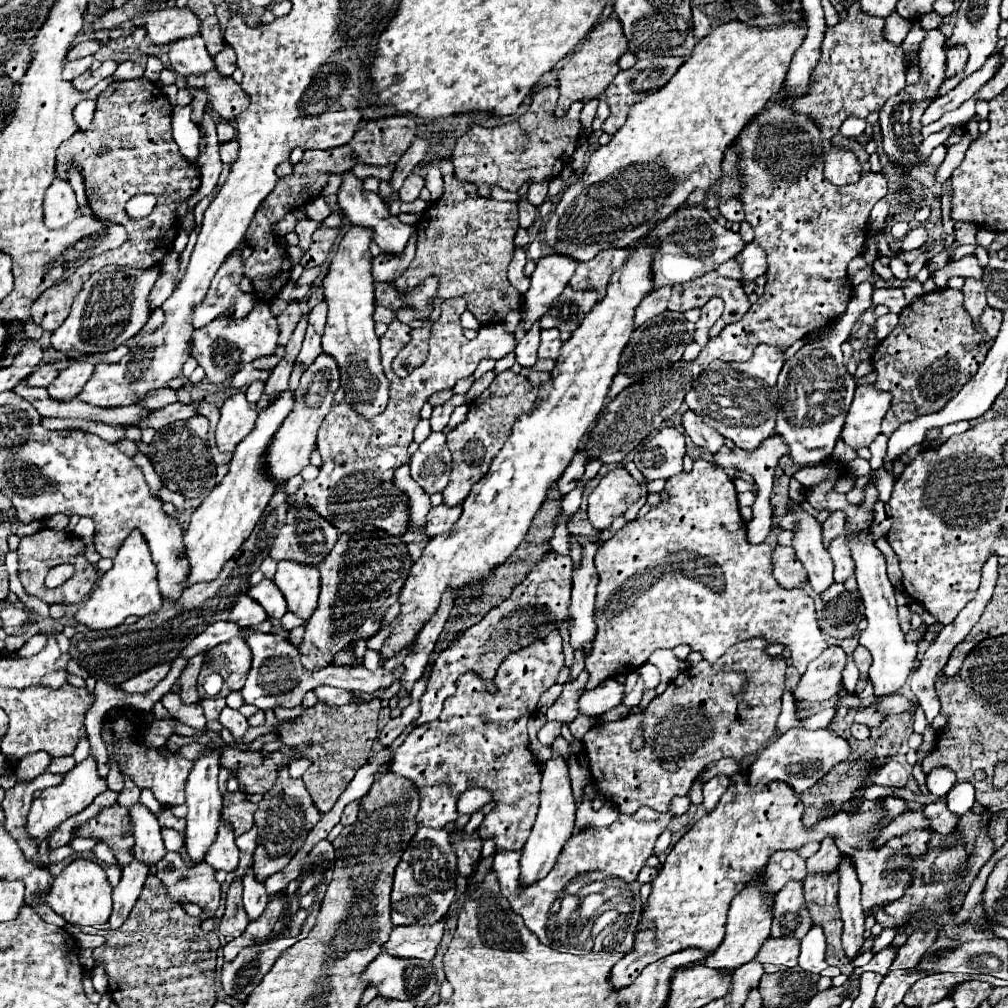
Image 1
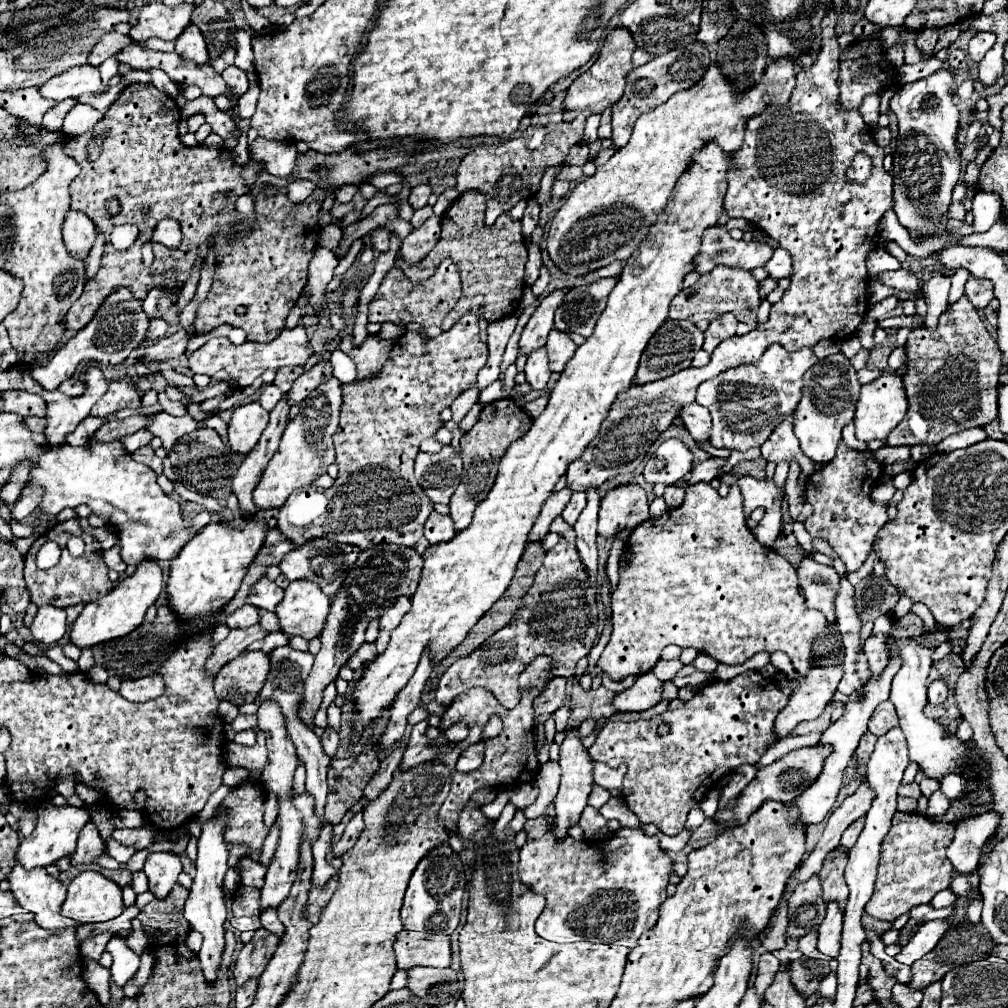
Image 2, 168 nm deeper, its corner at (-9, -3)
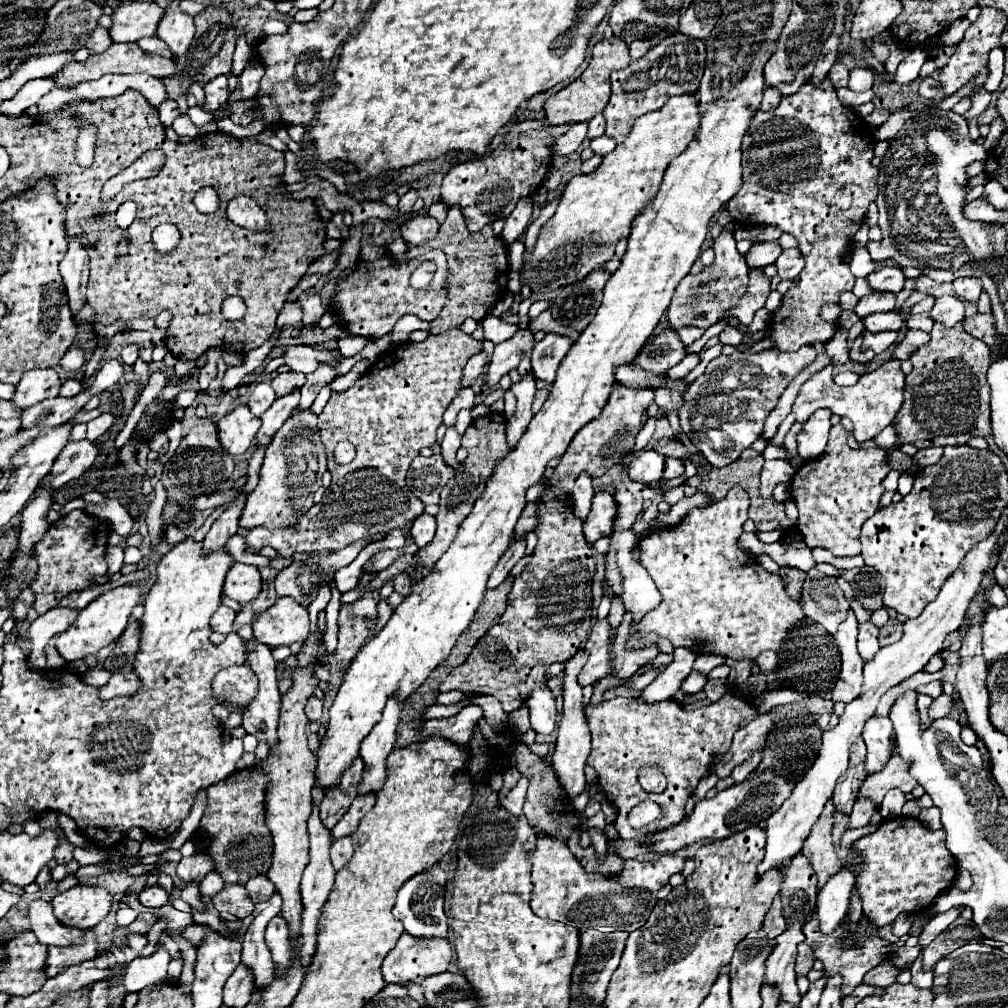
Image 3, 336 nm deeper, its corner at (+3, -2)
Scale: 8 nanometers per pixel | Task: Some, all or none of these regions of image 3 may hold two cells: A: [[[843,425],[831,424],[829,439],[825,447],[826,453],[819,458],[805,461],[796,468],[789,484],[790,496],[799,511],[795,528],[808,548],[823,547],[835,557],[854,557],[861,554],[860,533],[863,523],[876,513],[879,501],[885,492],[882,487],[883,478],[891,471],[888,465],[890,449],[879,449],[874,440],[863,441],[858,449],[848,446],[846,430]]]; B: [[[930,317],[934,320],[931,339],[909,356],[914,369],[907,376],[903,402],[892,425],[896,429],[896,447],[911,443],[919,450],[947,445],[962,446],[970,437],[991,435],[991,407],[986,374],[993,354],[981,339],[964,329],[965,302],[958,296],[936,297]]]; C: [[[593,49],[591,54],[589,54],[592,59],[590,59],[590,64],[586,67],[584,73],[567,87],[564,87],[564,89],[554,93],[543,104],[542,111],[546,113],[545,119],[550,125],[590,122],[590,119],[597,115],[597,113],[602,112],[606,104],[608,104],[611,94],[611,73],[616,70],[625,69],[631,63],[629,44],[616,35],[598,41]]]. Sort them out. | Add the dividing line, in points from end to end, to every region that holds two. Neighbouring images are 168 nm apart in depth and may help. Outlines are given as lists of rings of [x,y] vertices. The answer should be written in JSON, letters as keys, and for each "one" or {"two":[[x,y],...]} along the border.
{"A":"one","B":{"two":[[962,320],[949,327],[937,320],[934,322]]},"C":"one"}

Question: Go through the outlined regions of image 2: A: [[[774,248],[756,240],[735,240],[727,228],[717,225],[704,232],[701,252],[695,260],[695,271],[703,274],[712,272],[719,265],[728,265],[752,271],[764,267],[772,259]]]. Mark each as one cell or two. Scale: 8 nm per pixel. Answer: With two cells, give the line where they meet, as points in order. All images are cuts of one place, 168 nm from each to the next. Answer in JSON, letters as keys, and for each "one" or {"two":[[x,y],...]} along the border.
{"A":"one"}

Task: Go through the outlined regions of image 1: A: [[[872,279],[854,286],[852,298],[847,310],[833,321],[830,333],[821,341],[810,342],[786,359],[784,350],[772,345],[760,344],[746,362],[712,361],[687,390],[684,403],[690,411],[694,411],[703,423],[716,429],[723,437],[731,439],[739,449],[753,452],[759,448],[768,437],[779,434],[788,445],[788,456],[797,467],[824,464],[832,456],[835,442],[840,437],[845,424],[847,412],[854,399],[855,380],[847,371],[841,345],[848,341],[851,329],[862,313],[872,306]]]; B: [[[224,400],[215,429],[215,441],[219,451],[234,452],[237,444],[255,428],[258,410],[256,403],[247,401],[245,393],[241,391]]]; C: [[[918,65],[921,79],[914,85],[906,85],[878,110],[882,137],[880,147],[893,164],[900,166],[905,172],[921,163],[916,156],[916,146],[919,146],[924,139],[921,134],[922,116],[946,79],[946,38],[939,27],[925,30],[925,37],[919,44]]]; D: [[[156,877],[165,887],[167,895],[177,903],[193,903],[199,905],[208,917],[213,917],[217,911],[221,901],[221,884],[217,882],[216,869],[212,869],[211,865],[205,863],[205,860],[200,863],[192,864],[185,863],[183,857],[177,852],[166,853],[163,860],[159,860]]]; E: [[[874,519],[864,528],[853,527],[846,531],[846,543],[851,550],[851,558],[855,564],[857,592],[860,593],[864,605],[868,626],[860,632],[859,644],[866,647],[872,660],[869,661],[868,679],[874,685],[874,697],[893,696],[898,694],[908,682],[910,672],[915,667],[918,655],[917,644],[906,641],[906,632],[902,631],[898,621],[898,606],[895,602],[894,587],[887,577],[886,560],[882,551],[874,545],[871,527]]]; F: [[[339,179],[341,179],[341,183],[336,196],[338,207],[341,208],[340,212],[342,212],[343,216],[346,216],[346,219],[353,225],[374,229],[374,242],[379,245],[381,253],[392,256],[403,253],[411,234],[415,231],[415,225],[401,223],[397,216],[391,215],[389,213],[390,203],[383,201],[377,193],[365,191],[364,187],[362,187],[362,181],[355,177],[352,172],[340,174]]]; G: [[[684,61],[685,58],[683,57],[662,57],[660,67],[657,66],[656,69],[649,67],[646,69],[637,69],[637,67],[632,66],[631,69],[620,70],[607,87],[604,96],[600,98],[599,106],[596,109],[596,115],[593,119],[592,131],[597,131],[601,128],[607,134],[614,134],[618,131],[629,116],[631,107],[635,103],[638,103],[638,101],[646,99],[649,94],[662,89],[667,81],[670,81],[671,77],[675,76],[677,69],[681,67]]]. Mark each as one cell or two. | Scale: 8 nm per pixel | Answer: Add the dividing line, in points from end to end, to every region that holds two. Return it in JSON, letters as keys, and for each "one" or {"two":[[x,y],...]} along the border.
{"A":{"two":[[786,359],[780,368],[775,384],[777,396],[774,431],[776,433]]},"B":"one","C":"one","D":"one","E":"one","F":"one","G":{"two":[[603,97],[608,104],[609,113],[603,121],[602,127]]}}

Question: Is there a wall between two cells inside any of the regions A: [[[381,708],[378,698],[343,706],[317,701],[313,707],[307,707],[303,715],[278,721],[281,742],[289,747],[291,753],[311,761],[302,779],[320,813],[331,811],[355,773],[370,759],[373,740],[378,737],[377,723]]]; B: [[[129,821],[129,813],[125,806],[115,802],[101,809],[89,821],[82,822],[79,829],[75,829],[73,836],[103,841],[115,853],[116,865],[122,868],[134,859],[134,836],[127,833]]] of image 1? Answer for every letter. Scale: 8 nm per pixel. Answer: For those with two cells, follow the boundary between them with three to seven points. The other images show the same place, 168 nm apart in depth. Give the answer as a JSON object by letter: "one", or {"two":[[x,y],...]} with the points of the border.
{"A":"one","B":"one"}

